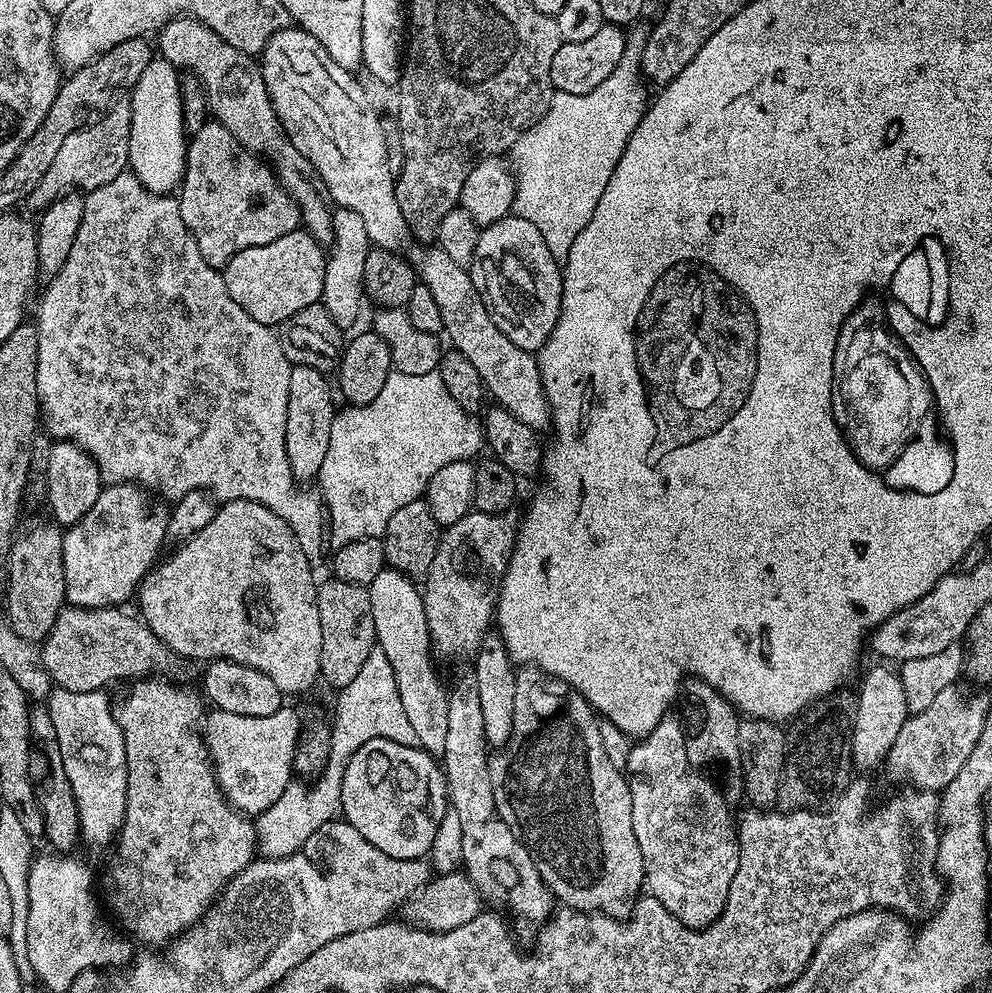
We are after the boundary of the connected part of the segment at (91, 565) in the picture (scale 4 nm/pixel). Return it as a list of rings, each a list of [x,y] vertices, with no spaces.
[[[110,484],[101,487],[100,493],[98,494],[98,502],[94,502],[94,506],[90,506],[90,510],[86,510],[86,514],[77,524],[67,525],[66,531],[64,532],[64,541],[62,542],[62,566],[64,567],[64,581],[66,582],[66,594],[64,598],[69,605],[84,608],[115,608],[117,606],[127,605],[127,600],[130,599],[131,596],[133,599],[133,597],[137,595],[141,581],[143,581],[145,576],[152,570],[153,566],[157,563],[158,557],[161,555],[161,553],[159,554],[160,547],[164,548],[166,544],[165,536],[167,534],[170,508],[169,505],[164,502],[152,504],[151,498],[153,499],[153,497],[138,484]]]

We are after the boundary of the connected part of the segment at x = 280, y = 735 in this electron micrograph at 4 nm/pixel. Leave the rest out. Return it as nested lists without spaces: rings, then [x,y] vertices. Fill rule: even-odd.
[[[291,706],[265,716],[232,716],[219,710],[205,715],[202,721],[204,747],[212,760],[218,786],[233,808],[255,818],[282,798],[282,790],[294,780],[292,763],[301,731],[300,716]]]

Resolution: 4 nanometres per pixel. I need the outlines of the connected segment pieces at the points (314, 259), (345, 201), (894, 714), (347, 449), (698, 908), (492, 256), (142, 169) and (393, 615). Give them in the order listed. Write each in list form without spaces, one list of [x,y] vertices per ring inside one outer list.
[[[297,230],[282,234],[282,238],[274,238],[274,242],[266,242],[266,246],[250,246],[250,250],[234,254],[234,258],[224,265],[222,275],[226,290],[230,290],[230,298],[234,298],[234,302],[238,302],[238,306],[242,306],[242,310],[254,318],[254,322],[279,326],[298,314],[298,310],[306,310],[306,306],[319,301],[326,266],[326,252],[322,245],[305,230]]]
[[[289,26],[282,31],[274,34],[270,38],[270,42],[264,48],[264,51],[260,55],[260,65],[262,67],[263,78],[265,80],[269,97],[271,98],[271,104],[279,118],[286,134],[289,136],[289,140],[294,144],[294,147],[301,152],[304,157],[308,159],[311,166],[313,166],[318,177],[323,182],[328,197],[337,206],[350,208],[350,210],[356,211],[356,213],[362,215],[362,222],[366,225],[366,233],[369,234],[371,243],[377,248],[382,248],[386,252],[393,254],[403,253],[403,248],[407,246],[408,240],[410,241],[410,233],[408,230],[408,223],[406,218],[402,218],[402,210],[398,207],[397,194],[395,188],[395,173],[389,168],[389,162],[386,160],[386,146],[385,146],[385,132],[383,126],[383,119],[378,118],[378,112],[374,108],[369,96],[362,88],[361,84],[353,78],[355,76],[349,69],[339,66],[338,62],[334,61],[334,58],[330,57],[326,48],[322,46],[320,42],[308,31],[299,26]]]
[[[892,666],[872,668],[860,684],[860,693],[854,696],[852,717],[852,762],[857,769],[876,768],[887,761],[890,746],[898,738],[898,730],[908,721],[910,715],[906,706],[906,689],[902,686],[899,671]]]
[[[394,370],[386,378],[378,398],[374,398],[374,402],[359,406],[341,407],[337,411],[336,417],[332,419],[330,447],[326,449],[326,458],[322,461],[318,477],[318,491],[326,509],[327,523],[330,525],[331,543],[333,540],[333,545],[339,546],[346,542],[354,542],[358,538],[383,537],[390,518],[394,518],[394,513],[397,510],[402,510],[402,506],[421,499],[428,491],[430,478],[434,478],[434,474],[438,474],[438,470],[442,470],[442,466],[450,466],[450,462],[458,462],[459,460],[471,461],[472,456],[479,454],[480,448],[482,452],[485,444],[483,423],[473,413],[462,410],[462,406],[458,406],[458,402],[454,402],[454,398],[450,398],[450,390],[446,390],[439,371],[431,372],[430,374],[402,374]]]
[[[665,718],[654,726],[654,730],[639,737],[629,750],[626,775],[630,786],[634,838],[638,838],[638,850],[642,850],[647,891],[686,926],[705,928],[707,924],[713,924],[726,906],[730,882],[734,882],[738,870],[740,841],[734,820],[732,824],[733,809],[723,792],[707,776],[690,766],[690,758],[686,758],[683,723],[676,718]]]
[[[509,214],[481,227],[476,237],[470,271],[474,290],[478,290],[490,318],[494,318],[494,326],[498,326],[498,330],[502,330],[502,334],[506,334],[506,338],[510,338],[514,346],[533,354],[539,353],[560,317],[564,273],[561,261],[556,260],[554,254],[550,254],[550,246],[546,246],[538,226],[534,226],[534,222],[526,218]]]
[[[163,58],[153,59],[135,87],[131,89],[130,154],[128,168],[151,192],[172,194],[184,179],[184,160],[188,156],[188,140],[184,127],[184,111],[180,97],[181,73]]]
[[[387,566],[380,571],[378,578],[374,578],[372,584],[367,585],[367,589],[370,594],[370,614],[374,614],[376,642],[382,654],[390,658],[390,666],[394,666],[394,682],[402,698],[402,708],[406,710],[406,718],[410,718],[410,726],[413,727],[414,734],[418,734],[418,745],[433,757],[443,757],[446,750],[448,688],[440,681],[440,676],[436,673],[438,664],[433,655],[430,630],[427,629],[421,589],[409,576],[404,576],[401,572],[396,572]]]

